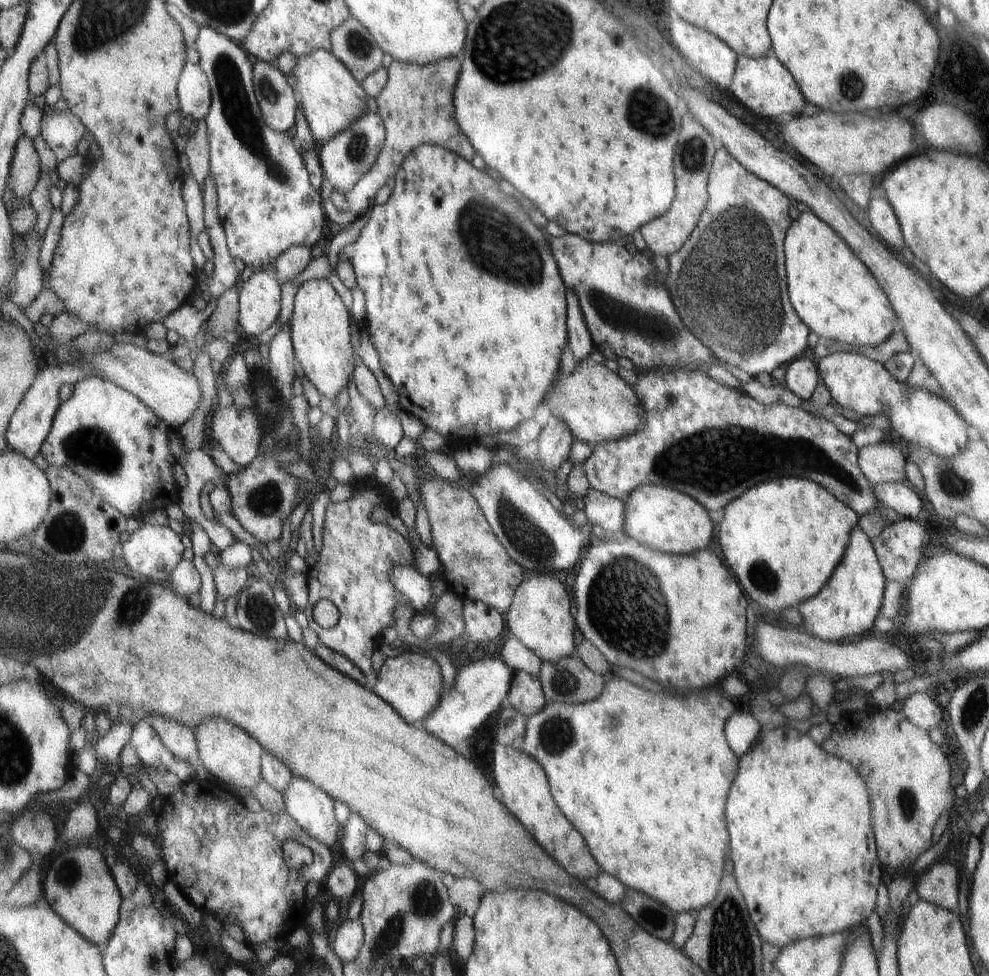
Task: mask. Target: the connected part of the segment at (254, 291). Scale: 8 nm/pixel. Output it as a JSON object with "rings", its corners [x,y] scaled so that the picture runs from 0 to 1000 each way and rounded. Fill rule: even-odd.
{"rings":[[[261,278],[244,290],[243,330],[250,342],[263,344],[283,328],[285,289],[276,278]]]}

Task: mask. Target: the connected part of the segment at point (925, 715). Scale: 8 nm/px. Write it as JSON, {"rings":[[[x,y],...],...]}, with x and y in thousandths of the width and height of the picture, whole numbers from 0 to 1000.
{"rings":[[[938,709],[923,710],[911,727],[924,744],[939,749],[946,744],[952,744],[952,727],[948,721],[938,712]]]}

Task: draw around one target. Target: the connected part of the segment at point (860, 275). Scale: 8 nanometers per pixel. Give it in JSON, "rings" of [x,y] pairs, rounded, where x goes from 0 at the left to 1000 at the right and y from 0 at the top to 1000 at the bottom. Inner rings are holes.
{"rings":[[[821,216],[809,218],[796,236],[792,252],[799,309],[823,342],[865,356],[888,355],[899,348],[909,329],[896,299],[837,230]]]}

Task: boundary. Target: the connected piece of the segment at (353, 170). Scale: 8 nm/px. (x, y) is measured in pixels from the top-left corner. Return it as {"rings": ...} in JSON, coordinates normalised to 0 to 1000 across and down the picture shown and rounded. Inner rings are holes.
{"rings":[[[376,114],[370,115],[366,121],[362,121],[354,131],[344,135],[323,151],[325,157],[326,170],[332,184],[340,195],[348,199],[356,197],[362,188],[370,179],[377,175],[379,168],[382,166],[386,154],[390,150],[391,131],[389,123],[384,116]]]}

